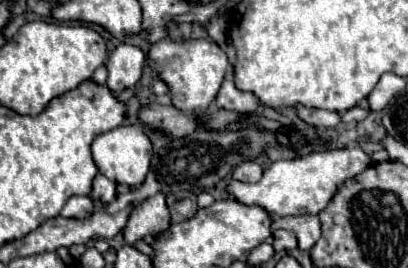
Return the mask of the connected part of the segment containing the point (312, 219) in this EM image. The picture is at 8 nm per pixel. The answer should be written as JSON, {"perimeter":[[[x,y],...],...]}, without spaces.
{"perimeter":[[[287,216],[287,218],[273,218],[273,228],[285,228],[297,236],[299,250],[309,252],[317,238],[321,236],[321,222],[317,216]]]}

